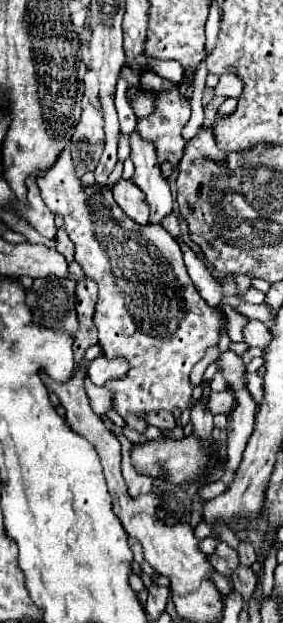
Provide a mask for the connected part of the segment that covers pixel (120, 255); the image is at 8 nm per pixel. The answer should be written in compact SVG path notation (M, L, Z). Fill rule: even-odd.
M66 146L52 168L40 172L36 182L42 192L42 200L46 206L64 218L64 228L70 240L76 244L76 260L82 264L82 270L88 278L98 284L98 302L94 314L94 326L98 330L100 346L104 356L124 356L130 362L130 370L120 380L110 380L104 386L114 392L116 412L128 422L130 428L144 432L148 424L144 424L138 414L150 410L168 410L174 408L184 410L190 404L192 386L190 386L190 370L204 356L208 346L218 344L220 340L220 310L208 308L198 290L194 288L178 242L164 230L160 224L140 226L134 220L128 220L124 212L120 212L118 204L112 198L112 192L106 186L90 186L82 188L80 180L76 180L76 172L72 172L70 146Z

